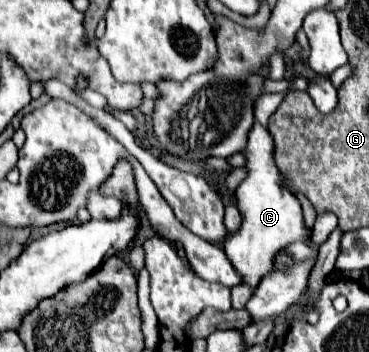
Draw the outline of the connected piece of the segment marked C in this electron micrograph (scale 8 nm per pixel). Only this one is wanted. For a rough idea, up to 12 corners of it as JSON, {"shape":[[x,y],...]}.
{"shape":[[249,132],[243,224],[223,250],[255,290],[277,250],[313,246],[299,198],[281,188],[273,138]]}

